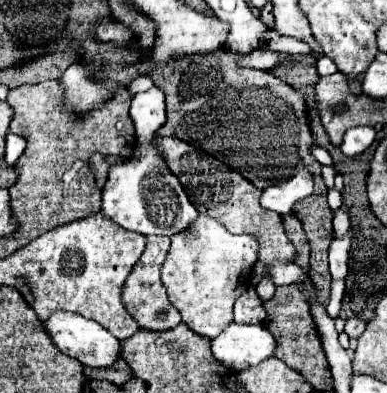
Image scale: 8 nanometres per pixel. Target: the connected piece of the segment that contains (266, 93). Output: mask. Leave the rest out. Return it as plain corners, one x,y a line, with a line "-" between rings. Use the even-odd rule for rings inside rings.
218,49
208,55
188,55
168,61
166,67
154,69
150,79
166,93
166,125
158,131
160,137
178,137
208,155
220,159
230,169
238,171
258,189
290,179
298,169
308,169
314,175
314,193
298,203
298,219
310,243
310,281
316,289
316,299
326,307
330,293
328,247
332,241
332,213
326,201
322,181
322,165
310,149
316,145
308,115
306,97
288,83
274,77
270,71
240,67
240,53

